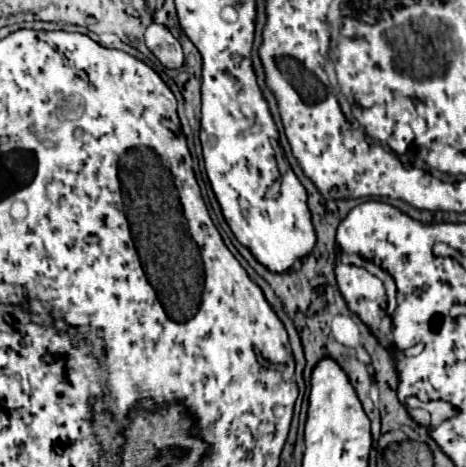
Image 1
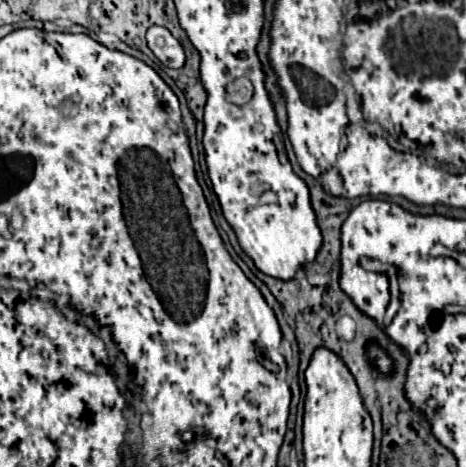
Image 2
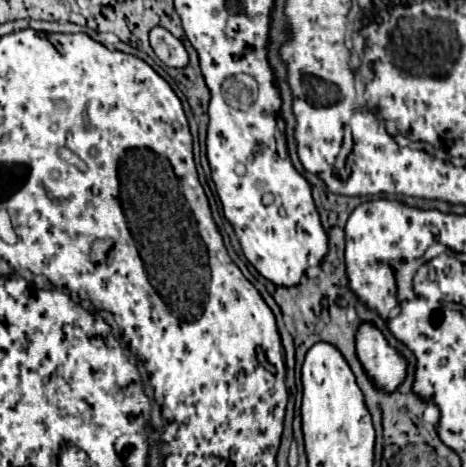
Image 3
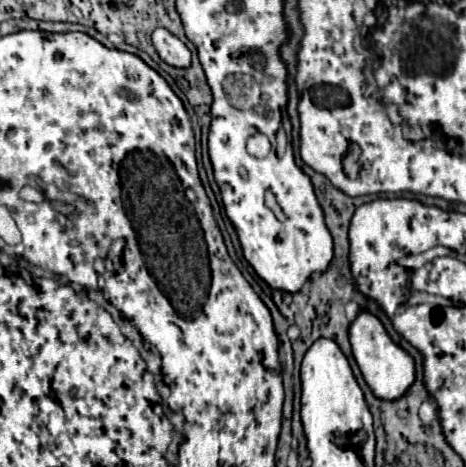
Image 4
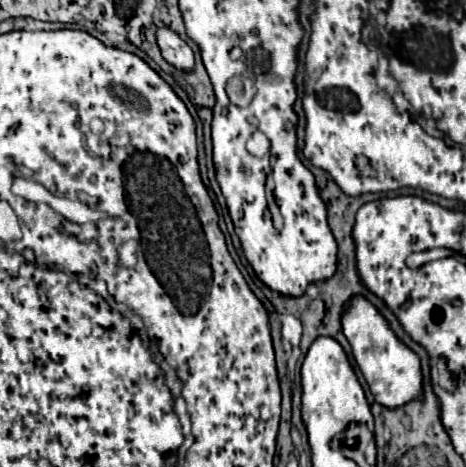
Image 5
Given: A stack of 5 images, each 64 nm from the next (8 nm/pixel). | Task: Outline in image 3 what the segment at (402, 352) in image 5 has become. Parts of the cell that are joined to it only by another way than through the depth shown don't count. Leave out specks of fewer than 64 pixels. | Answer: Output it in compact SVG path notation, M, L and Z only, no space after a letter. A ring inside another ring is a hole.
M362 324L356 336L356 350L364 370L378 388L384 392L394 392L402 384L406 376L406 360L388 346L378 328L372 324Z

